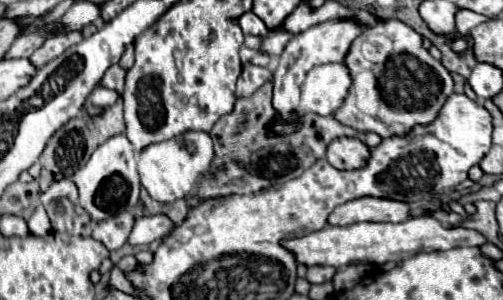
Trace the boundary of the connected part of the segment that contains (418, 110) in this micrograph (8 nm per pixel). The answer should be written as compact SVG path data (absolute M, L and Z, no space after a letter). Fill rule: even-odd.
M377 19L375 25L365 27L363 33L353 41L343 63L353 73L369 69L377 77L377 89L381 93L383 105L375 115L363 113L355 105L355 95L349 93L349 97L333 113L333 117L339 123L357 131L373 131L381 139L393 135L407 135L415 125L433 123L441 107L453 93L451 73L423 47L423 37L399 19ZM383 43L387 43L387 49L377 49Z

